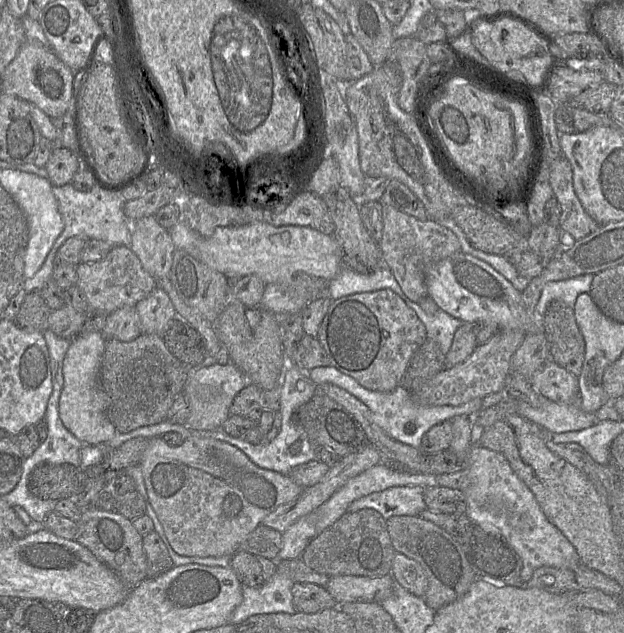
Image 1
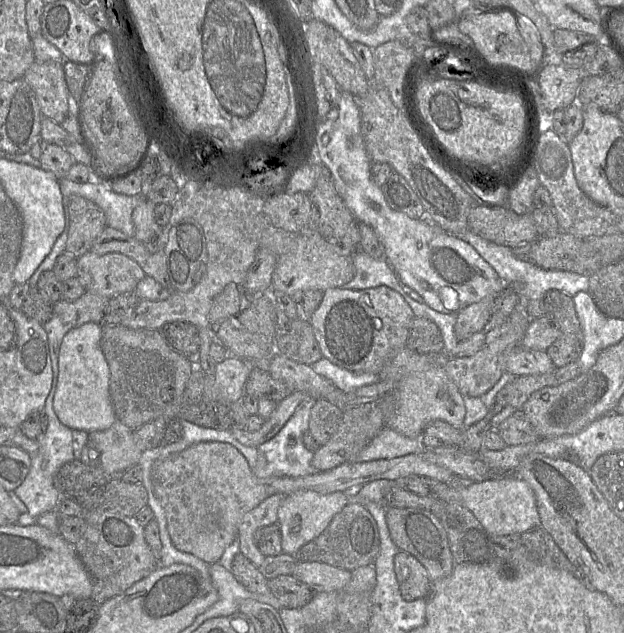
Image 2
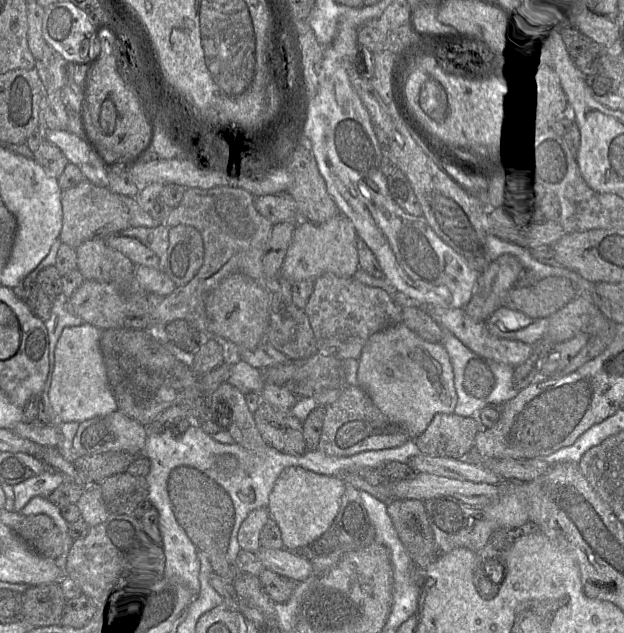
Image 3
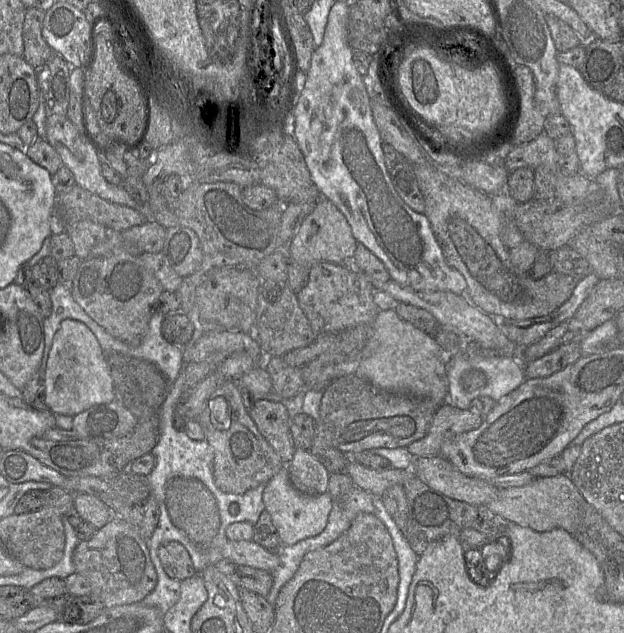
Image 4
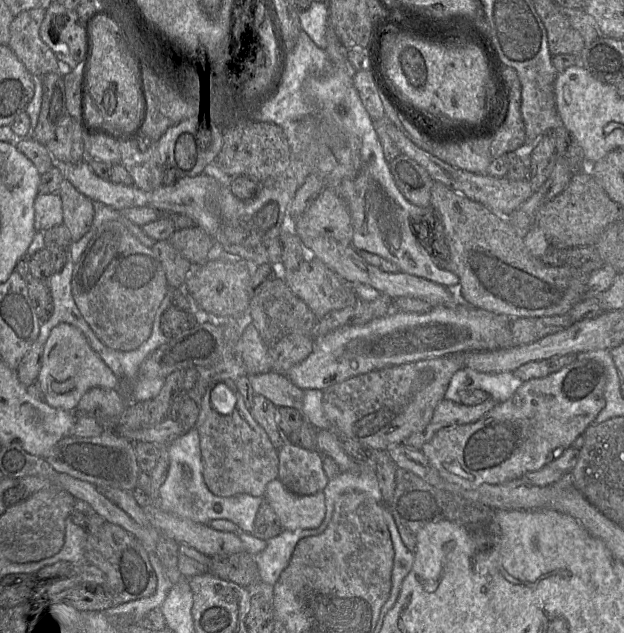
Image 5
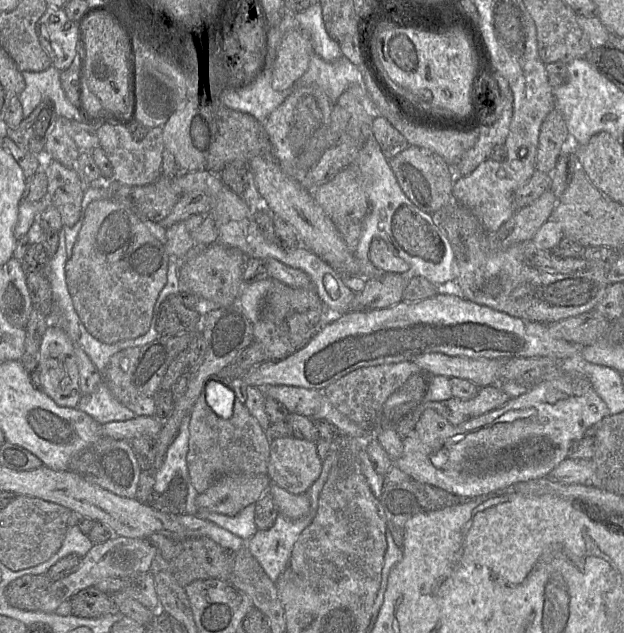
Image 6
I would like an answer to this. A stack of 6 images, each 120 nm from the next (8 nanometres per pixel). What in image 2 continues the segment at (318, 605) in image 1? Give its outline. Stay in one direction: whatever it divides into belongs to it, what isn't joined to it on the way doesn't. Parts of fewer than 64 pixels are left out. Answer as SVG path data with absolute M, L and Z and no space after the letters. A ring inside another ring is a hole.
M280 575L267 581L268 588L284 608L301 608L308 604L314 591L292 575Z

